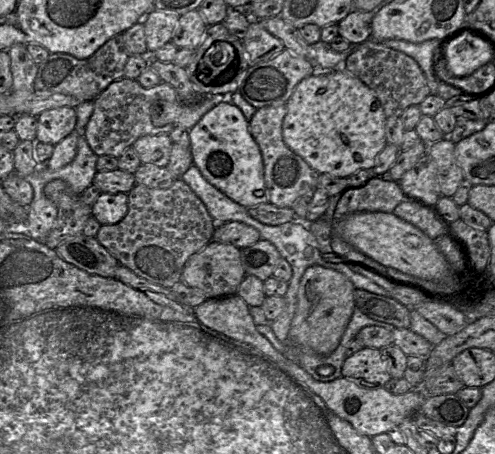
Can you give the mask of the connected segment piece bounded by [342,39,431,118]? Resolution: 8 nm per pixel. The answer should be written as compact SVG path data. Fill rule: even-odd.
M374 39L354 45L345 59L342 69L360 79L373 90L387 118L401 116L406 108L412 105L419 106L431 94L422 69L412 57Z

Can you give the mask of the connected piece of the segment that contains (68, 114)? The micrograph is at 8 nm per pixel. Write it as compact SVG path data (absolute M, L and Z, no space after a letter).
M58 107L43 111L37 116L36 140L56 145L76 127L77 114L73 107Z

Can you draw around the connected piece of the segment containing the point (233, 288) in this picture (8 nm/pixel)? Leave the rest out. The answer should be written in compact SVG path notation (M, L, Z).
M211 241L189 258L183 268L181 281L201 290L208 299L212 299L236 295L245 276L241 250L232 244Z

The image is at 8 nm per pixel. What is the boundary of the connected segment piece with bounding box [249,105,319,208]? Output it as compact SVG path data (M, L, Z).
M286 105L263 107L257 109L249 121L250 133L262 154L264 179L269 194L269 202L281 208L291 207L307 192L314 192L318 187L319 178L319 173L284 143L282 124L286 112Z

